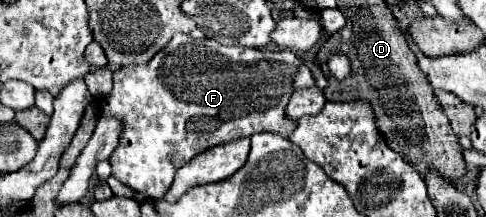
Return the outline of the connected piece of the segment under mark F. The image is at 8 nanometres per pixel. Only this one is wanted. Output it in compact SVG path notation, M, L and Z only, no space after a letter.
M175 35L165 49L161 49L149 63L145 65L129 65L129 67L121 67L113 73L113 93L109 97L103 97L99 101L99 107L101 107L101 113L103 115L115 115L119 117L123 123L125 123L125 131L121 135L121 141L119 141L119 147L111 153L111 167L113 167L113 177L119 179L121 183L129 185L133 191L141 191L145 195L149 195L151 199L159 201L163 199L163 195L167 193L167 189L171 187L171 181L173 181L173 175L175 171L185 165L189 159L193 159L197 153L203 153L205 149L209 147L215 147L215 145L221 145L221 143L227 143L227 141L235 141L235 139L241 139L241 137L251 137L255 133L277 133L277 135L283 135L283 137L289 137L295 129L295 123L285 117L285 105L291 97L291 93L299 87L313 87L315 85L315 77L313 73L305 67L305 63L293 53L293 51L267 51L267 49L249 49L249 47L241 47L241 45L231 45L231 47L225 47L225 45L219 45L217 41L213 39L193 39L191 35Z

